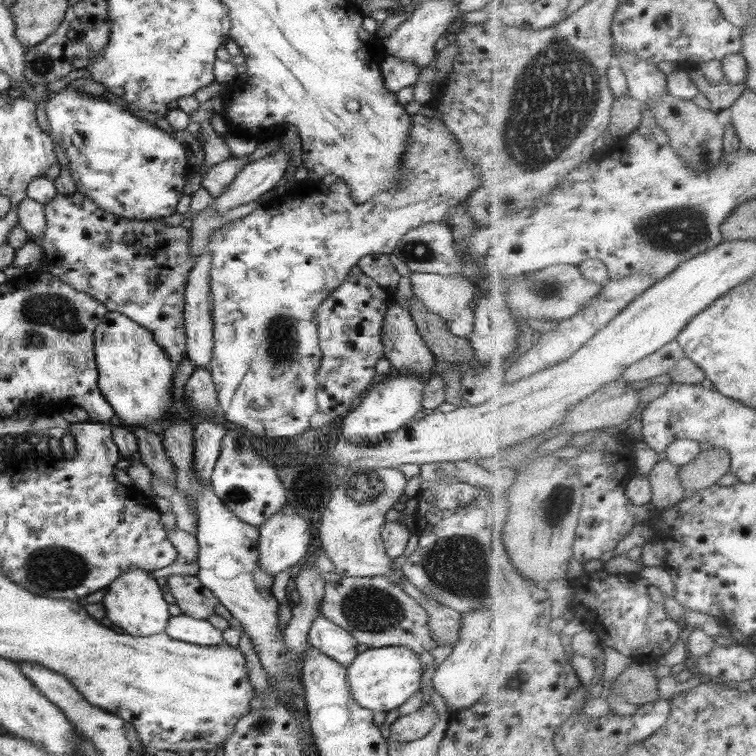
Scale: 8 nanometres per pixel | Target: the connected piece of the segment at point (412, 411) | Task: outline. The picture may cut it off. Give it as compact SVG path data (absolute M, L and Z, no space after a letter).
M400 373L398 376L389 377L387 380L380 382L367 390L365 395L359 400L358 406L352 410L342 420L342 437L356 445L376 445L386 439L388 435L396 430L403 428L408 422L411 422L414 415L421 412L422 407L422 393L427 384L418 375Z

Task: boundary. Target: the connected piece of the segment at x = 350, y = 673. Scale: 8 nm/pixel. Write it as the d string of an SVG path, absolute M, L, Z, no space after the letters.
M405 646L369 648L357 653L350 666L346 666L346 682L353 699L372 712L386 712L402 706L410 696L420 690L422 663L419 654Z

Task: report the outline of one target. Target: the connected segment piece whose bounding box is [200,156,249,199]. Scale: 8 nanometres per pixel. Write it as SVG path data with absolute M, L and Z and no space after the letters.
M230 156L208 169L208 173L201 174L201 186L206 188L212 199L216 199L224 193L224 190L231 185L231 182L237 178L239 171L243 170L249 163L248 157Z

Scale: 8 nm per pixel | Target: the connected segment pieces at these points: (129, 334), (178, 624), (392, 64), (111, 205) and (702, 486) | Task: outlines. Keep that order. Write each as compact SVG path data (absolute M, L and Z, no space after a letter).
M108 311L96 325L93 334L94 356L98 371L97 385L104 399L112 406L114 414L126 428L150 428L156 421L171 412L173 374L176 365L167 357L161 346L155 343L153 334L128 318L125 314Z
M182 613L169 618L165 633L176 640L200 646L226 643L222 638L222 630L214 628L207 620L192 618Z
M383 54L380 72L383 74L385 85L395 93L408 86L412 87L421 70L414 62Z
M68 85L49 99L45 111L50 136L66 150L70 172L79 194L84 194L102 210L130 220L152 221L177 212L176 204L184 195L184 187L191 172L186 146L176 137L123 106Z
M723 448L703 450L696 461L683 467L682 483L688 490L701 491L718 484L733 468L732 453Z

